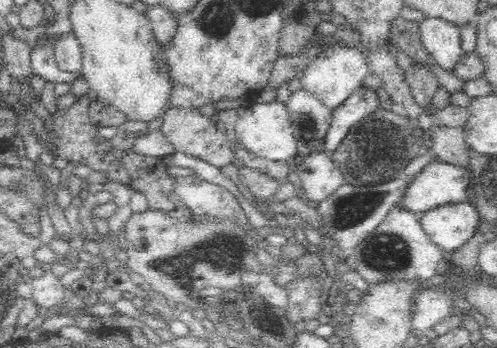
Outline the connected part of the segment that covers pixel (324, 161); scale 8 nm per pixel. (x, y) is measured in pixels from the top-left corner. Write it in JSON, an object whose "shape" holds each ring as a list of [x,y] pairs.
{"shape":[[[322,151],[294,160],[292,167],[300,177],[303,195],[310,204],[326,199],[345,184],[342,171],[336,167],[330,154]]]}

